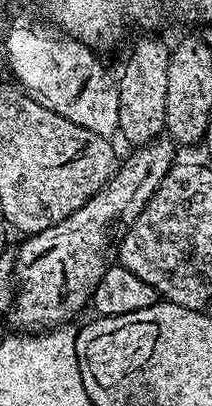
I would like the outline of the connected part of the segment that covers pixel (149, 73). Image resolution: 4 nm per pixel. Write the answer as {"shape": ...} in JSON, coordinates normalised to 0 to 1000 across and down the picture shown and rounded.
{"shape":[[[660,91],[585,172],[557,180],[557,320],[561,335],[608,347],[608,360],[656,362],[778,325],[783,283],[783,175],[792,172],[797,103],[736,91]]]}

